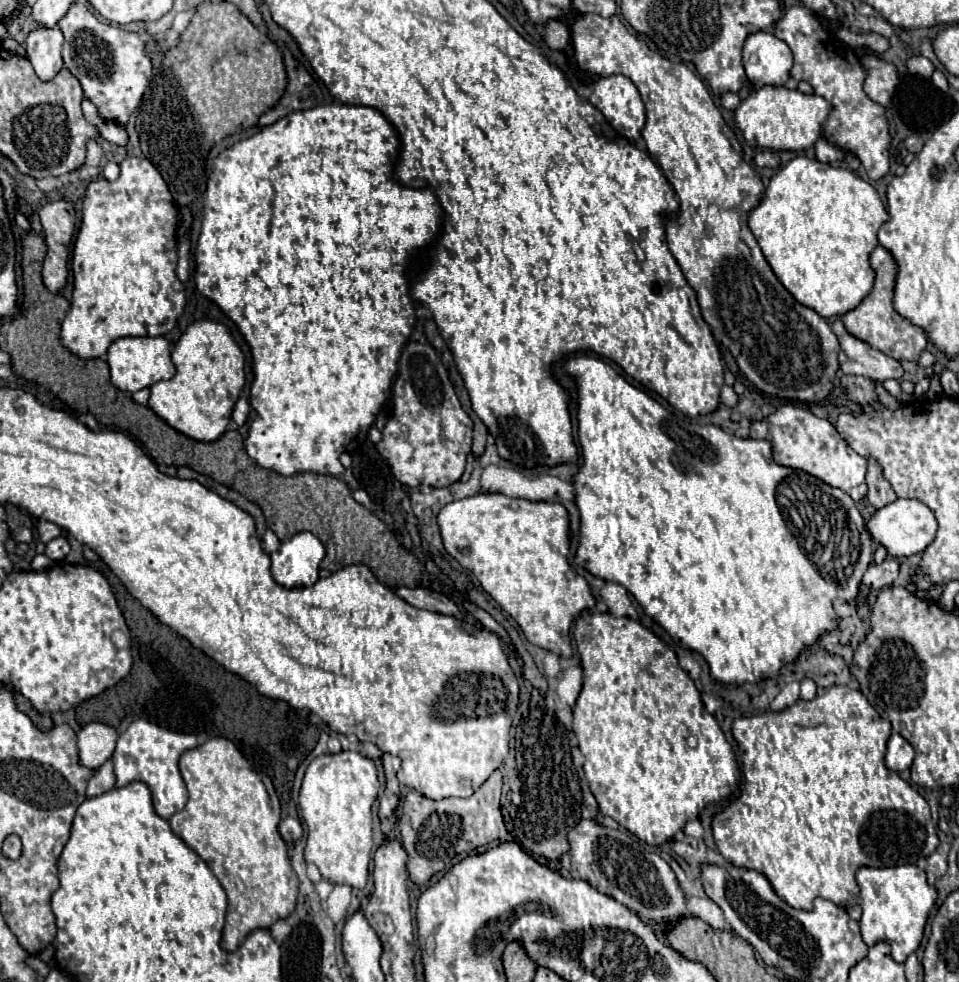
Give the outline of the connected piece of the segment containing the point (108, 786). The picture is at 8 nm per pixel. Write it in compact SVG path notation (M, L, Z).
M112 761L104 763L94 775L92 779L88 781L88 791L86 795L92 799L92 797L98 797L102 793L108 793L114 789L114 771L112 771Z

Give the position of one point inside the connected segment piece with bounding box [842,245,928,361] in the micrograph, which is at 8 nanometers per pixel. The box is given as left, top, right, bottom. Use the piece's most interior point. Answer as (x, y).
(875, 321)

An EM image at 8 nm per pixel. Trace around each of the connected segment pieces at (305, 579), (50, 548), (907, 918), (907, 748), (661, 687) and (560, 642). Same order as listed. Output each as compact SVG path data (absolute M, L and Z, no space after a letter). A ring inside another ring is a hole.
M312 533L294 535L270 555L274 581L288 589L314 585L324 553L324 545Z
M56 537L52 539L48 545L46 545L46 555L52 559L52 561L62 561L70 551L70 545L66 541L66 537Z
M914 865L898 867L860 867L856 871L856 881L860 885L860 905L862 919L860 931L868 947L878 941L886 941L892 947L892 959L904 963L906 957L918 949L924 933L928 913L936 901L936 889L928 885L926 873Z
M892 733L892 737L888 739L888 751L886 751L886 757L884 757L884 763L890 771L896 771L896 773L902 773L904 769L908 769L914 761L914 749L912 745L900 737L898 733Z
M588 613L588 615L582 615L576 621L574 641L576 641L576 647L578 647L578 653L580 653L584 685L582 685L582 691L580 691L580 695L576 699L576 705L574 705L572 731L578 739L578 747L580 747L582 755L586 757L586 761L584 761L586 781L590 783L590 789L592 789L592 793L594 793L598 805L600 805L600 811L604 815L618 821L622 827L626 827L630 833L634 833L638 839L646 841L648 845L662 845L664 841L670 841L678 831L682 831L682 827L688 819L696 819L708 803L720 801L720 799L728 797L730 793L734 793L738 789L740 771L738 771L732 747L728 745L722 729L716 723L716 719L706 719L704 717L706 713L704 713L704 705L702 705L702 699L700 699L700 691L696 689L690 675L678 665L676 653L672 649L668 649L650 629L642 627L638 621L634 621L630 617L614 617L610 613L596 613L596 615Z
M478 493L452 501L438 513L438 529L444 547L464 569L472 571L482 589L520 625L532 645L560 657L572 657L570 623L585 609L594 606L594 597L584 577L576 575L566 559L568 553L568 511L560 503L538 503L506 495Z

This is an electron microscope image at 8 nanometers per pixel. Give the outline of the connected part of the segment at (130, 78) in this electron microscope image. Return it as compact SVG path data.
M74 3L58 23L64 33L64 67L80 81L86 97L96 105L104 121L124 127L138 109L144 91L152 79L152 59L146 53L146 41L140 33L102 23L84 5Z

